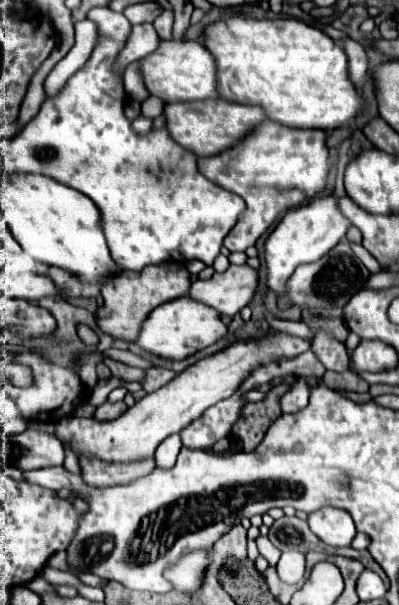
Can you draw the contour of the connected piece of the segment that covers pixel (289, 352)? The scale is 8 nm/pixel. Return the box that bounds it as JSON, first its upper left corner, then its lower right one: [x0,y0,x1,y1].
[56,330,308,462]

